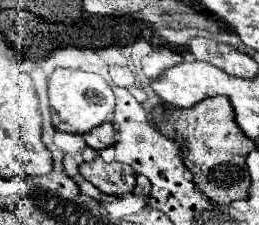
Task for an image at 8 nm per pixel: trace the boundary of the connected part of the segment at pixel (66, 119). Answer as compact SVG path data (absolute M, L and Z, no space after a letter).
M56 68L48 80L48 96L50 106L54 110L54 126L60 132L68 134L86 134L94 126L110 120L110 112L114 110L114 94L104 78L98 74L82 72L82 70L68 70Z

